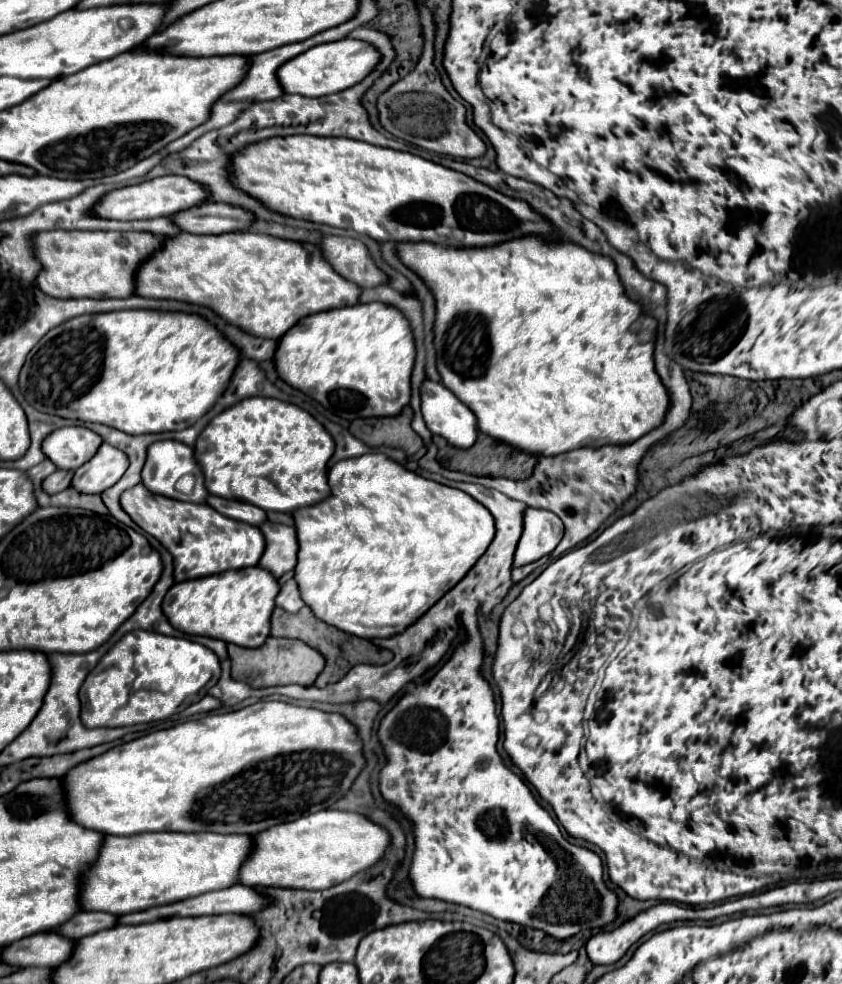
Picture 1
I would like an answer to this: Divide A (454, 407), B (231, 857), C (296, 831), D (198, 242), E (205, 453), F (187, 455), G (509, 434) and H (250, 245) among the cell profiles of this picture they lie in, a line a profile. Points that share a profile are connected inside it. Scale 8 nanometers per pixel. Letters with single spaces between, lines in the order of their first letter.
A
B
C
D H
E
F
G

